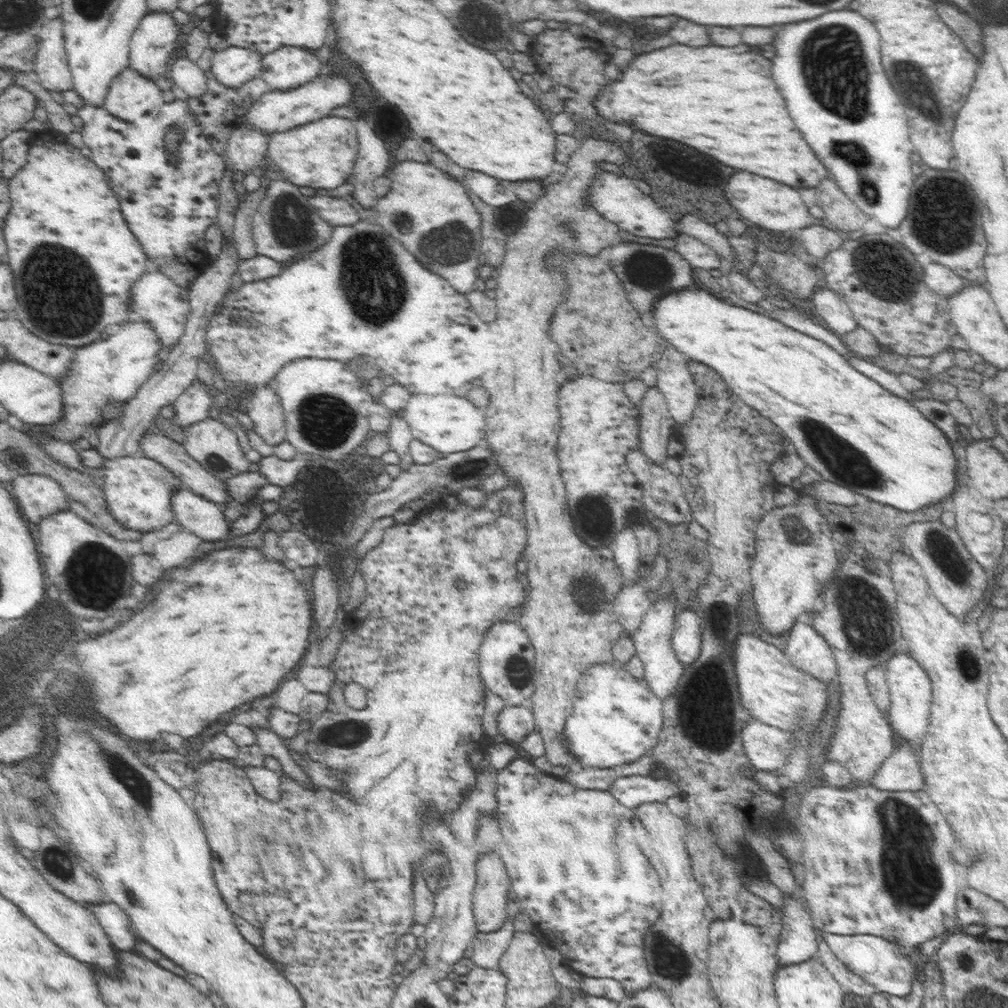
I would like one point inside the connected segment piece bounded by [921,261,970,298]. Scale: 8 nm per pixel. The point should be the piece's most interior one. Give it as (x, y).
(940, 278)

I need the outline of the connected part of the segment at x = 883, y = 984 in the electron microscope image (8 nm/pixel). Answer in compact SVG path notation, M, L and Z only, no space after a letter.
M821 932L824 943L852 972L861 976L870 985L876 987L877 992L888 996L905 997L912 990L914 978L913 967L909 957L906 957L897 944L889 942L880 936L870 935L836 935Z

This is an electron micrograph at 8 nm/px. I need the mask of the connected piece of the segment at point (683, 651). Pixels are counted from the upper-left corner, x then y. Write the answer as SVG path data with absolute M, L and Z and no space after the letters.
M684 609L676 612L671 645L678 660L684 665L696 662L701 652L702 631L698 620L701 611Z

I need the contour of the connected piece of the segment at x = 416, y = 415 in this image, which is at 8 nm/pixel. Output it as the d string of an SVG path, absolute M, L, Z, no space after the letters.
M412 392L407 404L403 410L403 418L405 425L412 431L413 438L431 446L441 456L470 450L484 438L484 414L480 408L464 398Z

